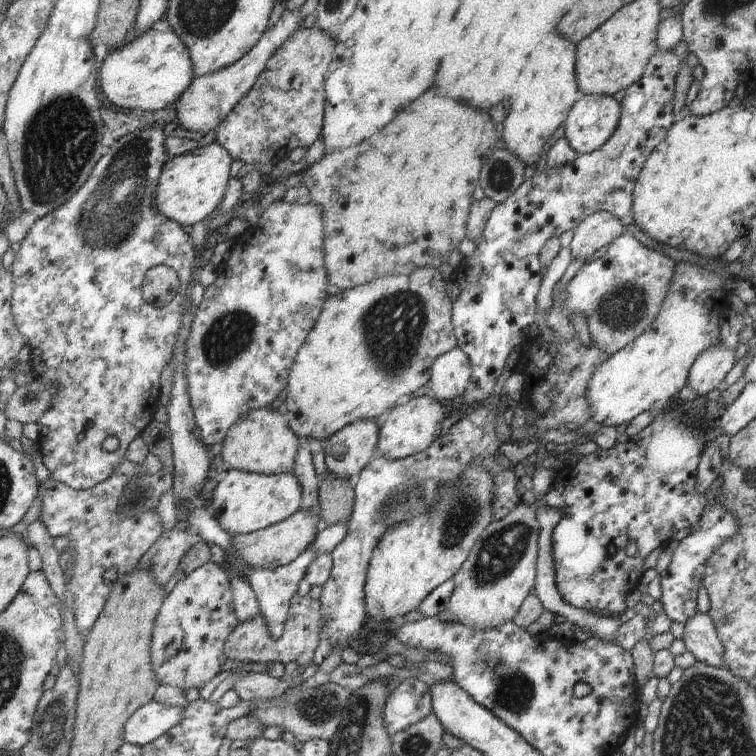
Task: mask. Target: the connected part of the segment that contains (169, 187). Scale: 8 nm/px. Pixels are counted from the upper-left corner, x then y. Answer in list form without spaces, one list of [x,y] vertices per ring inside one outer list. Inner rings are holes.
[[[217,142],[195,148],[192,152],[170,157],[164,164],[155,192],[156,208],[170,220],[185,226],[210,216],[220,206],[228,180],[232,157]]]

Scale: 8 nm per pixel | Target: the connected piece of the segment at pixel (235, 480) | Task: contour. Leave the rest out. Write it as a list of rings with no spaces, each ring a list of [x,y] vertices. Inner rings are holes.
[[[232,469],[220,477],[208,508],[221,527],[234,536],[256,532],[286,520],[300,509],[302,495],[293,473],[261,475]]]

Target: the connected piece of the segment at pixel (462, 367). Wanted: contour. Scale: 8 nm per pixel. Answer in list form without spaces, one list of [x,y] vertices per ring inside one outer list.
[[[460,348],[449,350],[434,359],[430,374],[434,398],[460,401],[471,377],[471,362]]]

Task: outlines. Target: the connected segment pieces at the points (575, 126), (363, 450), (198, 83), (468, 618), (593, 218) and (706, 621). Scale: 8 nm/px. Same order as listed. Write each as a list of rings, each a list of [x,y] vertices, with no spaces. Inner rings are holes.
[[[584,95],[563,124],[565,140],[578,155],[599,150],[616,131],[621,110],[613,96]]]
[[[370,419],[357,420],[323,442],[328,473],[342,478],[359,475],[377,455],[379,426]]]
[[[300,8],[294,12],[285,10],[273,28],[266,28],[256,46],[240,60],[219,71],[193,77],[190,86],[180,95],[176,103],[176,118],[184,130],[200,132],[202,135],[216,130],[216,127],[228,116],[228,113],[240,102],[240,99],[254,86],[258,75],[265,69],[266,62],[281,47],[281,44],[300,28],[304,18],[300,17]]]
[[[521,502],[504,518],[492,521],[476,539],[466,562],[451,578],[453,591],[447,602],[447,611],[453,619],[475,629],[495,629],[505,622],[512,621],[524,599],[535,587],[537,577],[536,561],[539,551],[539,522],[535,509]]]
[[[597,211],[580,222],[570,244],[573,260],[584,262],[624,232],[624,226],[605,211]]]
[[[697,611],[684,623],[682,640],[686,650],[691,652],[697,661],[713,667],[724,667],[724,649],[716,632],[712,619],[707,613]]]

